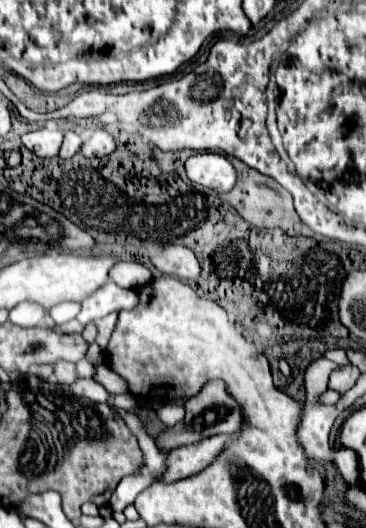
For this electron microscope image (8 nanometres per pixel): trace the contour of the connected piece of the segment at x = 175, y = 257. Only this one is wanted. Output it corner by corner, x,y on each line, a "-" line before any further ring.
167,245
159,255
151,257
151,263
163,273
177,279
197,279
199,277
199,263
191,249
183,245

